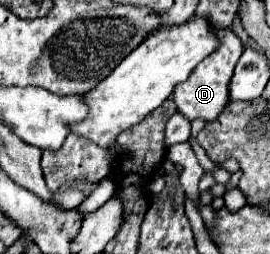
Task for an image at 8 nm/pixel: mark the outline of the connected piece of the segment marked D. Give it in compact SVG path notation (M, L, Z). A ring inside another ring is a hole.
M219 29L217 37L219 37L219 47L215 49L215 53L211 53L211 57L207 57L207 61L203 61L203 65L199 65L199 69L195 69L195 73L191 73L191 77L187 81L183 81L183 85L175 87L173 101L177 105L177 111L187 115L189 121L193 121L193 119L213 121L227 105L227 99L229 99L227 85L229 85L233 69L243 53L243 43L231 29Z

